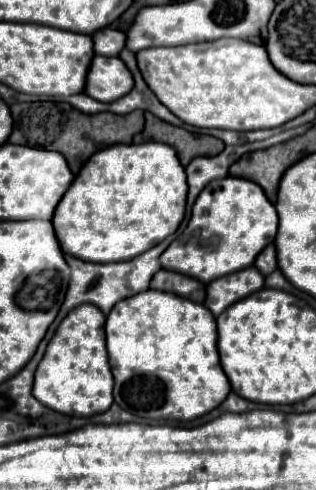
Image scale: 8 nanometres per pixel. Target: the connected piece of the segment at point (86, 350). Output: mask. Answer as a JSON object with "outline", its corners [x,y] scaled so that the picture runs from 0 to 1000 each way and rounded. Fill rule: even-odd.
{"outline":[[[247,624],[190,657],[114,755],[101,804],[120,820],[222,849],[297,849],[354,829],[361,771],[329,698],[329,653],[304,624]]]}

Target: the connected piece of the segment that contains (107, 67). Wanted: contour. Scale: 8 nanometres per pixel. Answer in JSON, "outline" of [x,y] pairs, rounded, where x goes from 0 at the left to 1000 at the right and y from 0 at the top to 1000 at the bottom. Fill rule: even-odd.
{"outline":[[[297,114],[266,184],[285,200],[323,208],[361,208],[418,180],[424,180],[424,159],[380,118]]]}

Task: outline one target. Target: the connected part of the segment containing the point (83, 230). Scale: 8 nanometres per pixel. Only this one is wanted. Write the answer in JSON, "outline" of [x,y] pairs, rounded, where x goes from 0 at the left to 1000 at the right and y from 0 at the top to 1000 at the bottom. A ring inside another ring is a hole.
{"outline":[[[354,294],[259,339],[165,445],[209,518],[278,535],[424,527],[551,478],[589,433],[589,351],[532,294]]]}

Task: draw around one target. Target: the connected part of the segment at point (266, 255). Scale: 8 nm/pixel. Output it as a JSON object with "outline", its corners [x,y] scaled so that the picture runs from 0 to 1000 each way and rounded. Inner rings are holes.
{"outline":[[[848,498],[835,510],[829,510],[829,518],[816,518],[816,527],[810,527],[810,547],[835,559],[835,563],[848,563],[848,559],[861,559],[880,543],[873,543],[873,506],[867,506],[867,498]]]}

